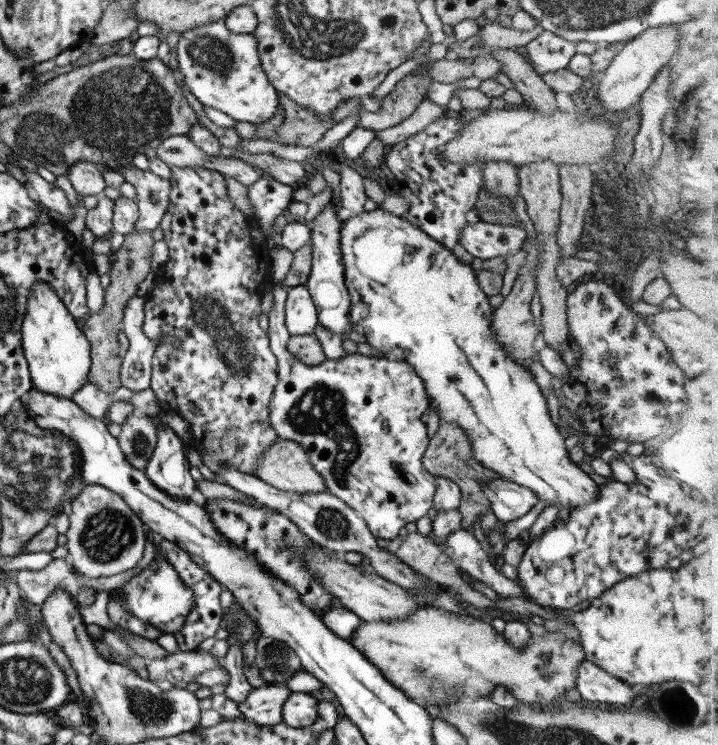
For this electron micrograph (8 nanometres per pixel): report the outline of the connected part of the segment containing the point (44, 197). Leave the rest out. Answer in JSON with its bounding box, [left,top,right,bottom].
[23,168,71,223]

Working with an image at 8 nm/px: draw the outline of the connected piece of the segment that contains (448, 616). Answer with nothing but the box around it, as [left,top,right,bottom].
[349,605,585,719]

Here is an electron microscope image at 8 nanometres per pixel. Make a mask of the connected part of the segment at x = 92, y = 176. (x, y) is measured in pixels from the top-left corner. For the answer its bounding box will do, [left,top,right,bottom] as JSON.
[66,162,106,197]

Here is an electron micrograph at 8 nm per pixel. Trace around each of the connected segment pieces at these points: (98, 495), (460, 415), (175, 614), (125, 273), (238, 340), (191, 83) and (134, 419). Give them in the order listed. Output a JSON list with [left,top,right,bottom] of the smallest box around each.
[[65,484,151,579],[341,208,601,510],[108,552,194,634],[80,230,153,394],[142,166,280,475],[176,17,281,124],[117,413,158,471]]

